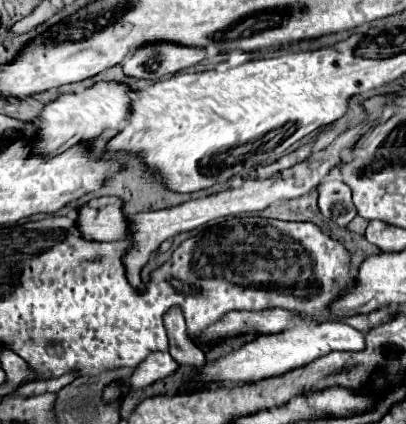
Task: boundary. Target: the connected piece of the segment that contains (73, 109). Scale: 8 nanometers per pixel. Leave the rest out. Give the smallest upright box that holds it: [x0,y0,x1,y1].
[36,81,138,153]

